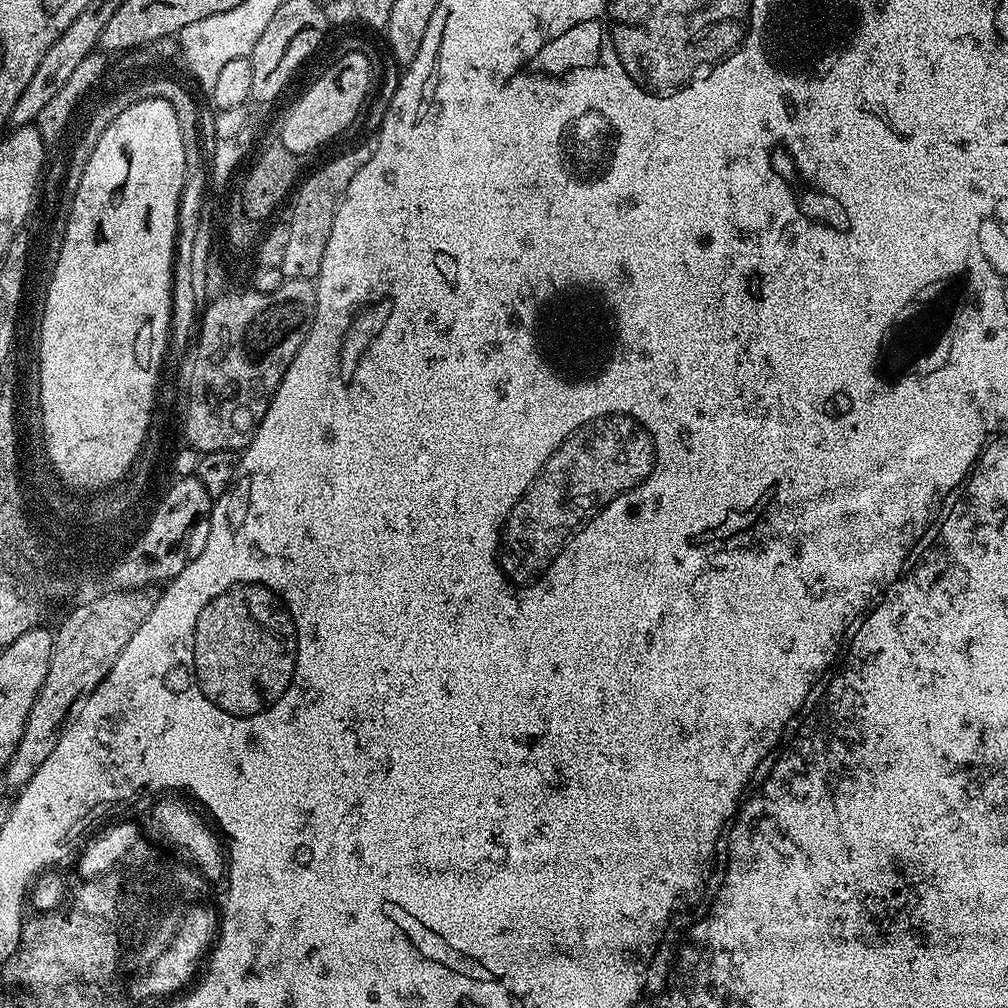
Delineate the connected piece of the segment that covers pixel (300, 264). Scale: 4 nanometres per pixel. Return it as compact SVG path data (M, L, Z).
M360 144L333 160L328 160L320 169L309 171L308 184L304 184L304 192L300 192L300 200L296 203L296 224L292 224L290 242L286 246L279 268L289 280L315 281L320 274L322 254L326 254L326 242L330 242L330 230L334 226L334 214L340 205L340 199L346 194L346 186L350 186L350 178L362 170L362 166L372 157L372 148Z

